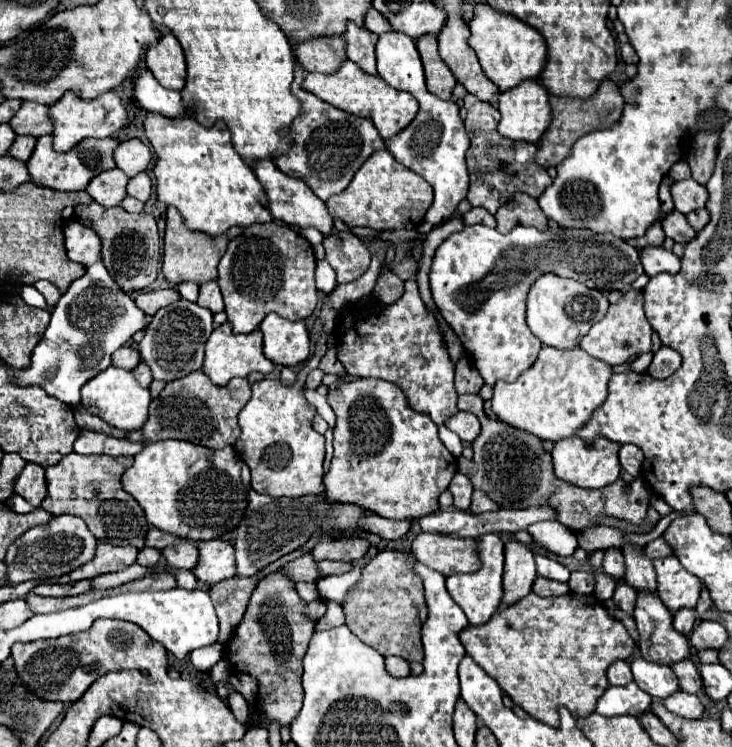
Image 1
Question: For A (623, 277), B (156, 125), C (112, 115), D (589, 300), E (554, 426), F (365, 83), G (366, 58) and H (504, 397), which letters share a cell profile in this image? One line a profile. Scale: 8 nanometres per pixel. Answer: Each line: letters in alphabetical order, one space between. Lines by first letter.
A
B
C
D
E H
F
G

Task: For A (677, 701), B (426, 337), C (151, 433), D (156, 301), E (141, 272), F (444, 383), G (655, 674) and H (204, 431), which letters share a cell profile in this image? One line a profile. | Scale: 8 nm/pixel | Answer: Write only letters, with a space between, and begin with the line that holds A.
A
B F
C H
D
E
G

